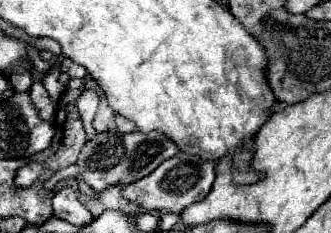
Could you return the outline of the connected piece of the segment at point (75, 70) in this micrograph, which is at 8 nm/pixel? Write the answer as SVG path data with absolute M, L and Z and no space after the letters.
M70 59L62 61L60 69L62 69L62 71L66 71L70 77L78 77L78 79L84 79L84 77L86 77L86 69L84 69L84 67L80 67L78 63L70 61Z

